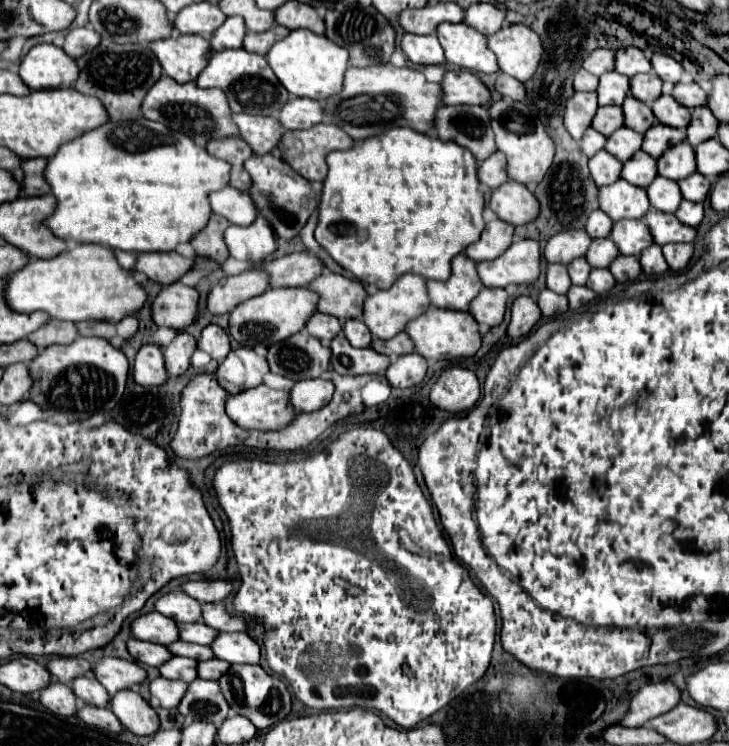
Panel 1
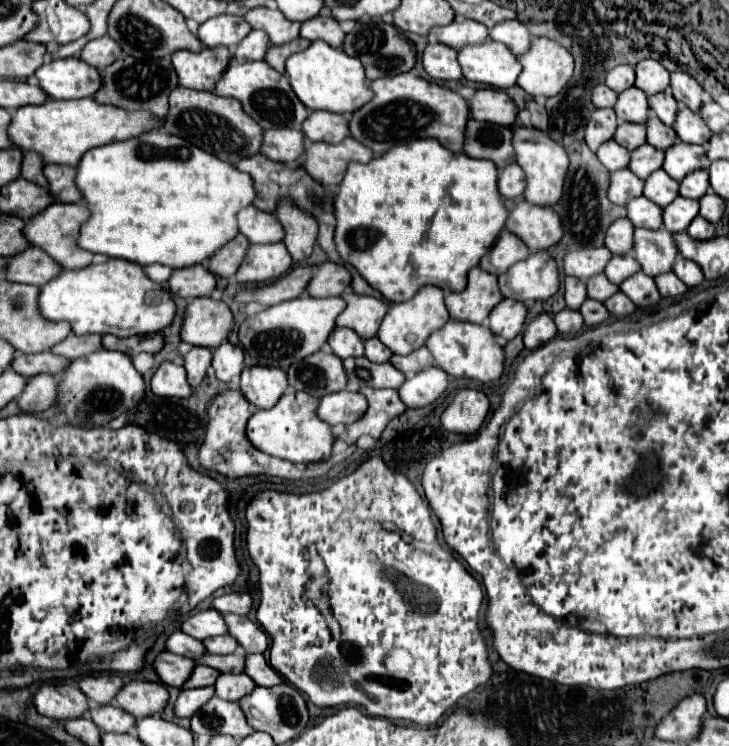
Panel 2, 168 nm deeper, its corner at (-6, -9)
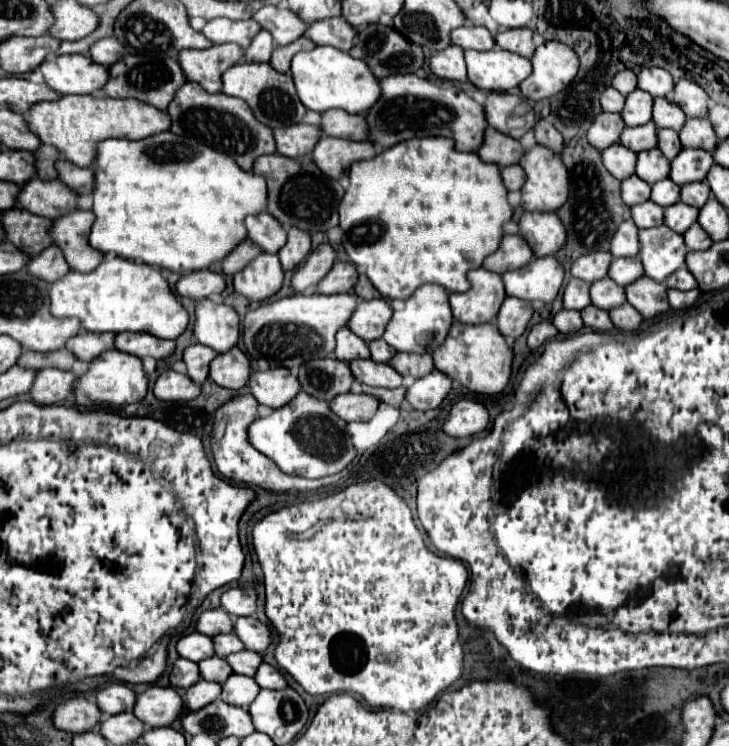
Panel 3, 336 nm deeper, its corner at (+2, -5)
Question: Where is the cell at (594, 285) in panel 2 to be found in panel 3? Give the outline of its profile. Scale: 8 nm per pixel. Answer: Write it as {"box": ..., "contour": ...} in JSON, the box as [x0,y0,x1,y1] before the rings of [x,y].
{"box":[590,278,626,310],"contour":[[[610,278],[594,282],[590,286],[590,296],[592,296],[592,304],[602,308],[602,310],[618,308],[618,306],[622,306],[626,302],[626,290],[622,286],[618,286]]]}

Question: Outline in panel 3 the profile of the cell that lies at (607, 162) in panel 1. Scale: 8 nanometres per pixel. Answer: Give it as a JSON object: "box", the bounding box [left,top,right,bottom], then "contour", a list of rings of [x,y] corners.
{"box":[622,176,650,206],"contour":[[[630,176],[622,182],[622,200],[626,200],[628,206],[646,202],[650,198],[650,184],[640,180],[638,176]]]}

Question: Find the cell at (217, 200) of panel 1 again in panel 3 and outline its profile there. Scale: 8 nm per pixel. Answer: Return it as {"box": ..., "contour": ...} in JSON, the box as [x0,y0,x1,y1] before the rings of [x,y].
{"box":[246,212,286,254],"contour":[[[268,212],[248,216],[246,228],[248,228],[248,238],[256,242],[260,248],[264,248],[264,252],[278,254],[282,244],[286,244],[286,230]]]}

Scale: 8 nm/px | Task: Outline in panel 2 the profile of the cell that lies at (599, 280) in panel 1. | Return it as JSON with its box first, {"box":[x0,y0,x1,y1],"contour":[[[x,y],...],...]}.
{"box":[604,292,636,318],"contour":[[[616,292],[616,294],[614,294],[614,296],[610,296],[604,304],[606,304],[608,312],[610,312],[612,316],[618,316],[618,318],[628,316],[628,314],[632,314],[632,312],[636,310],[634,302],[632,302],[624,292]]]}

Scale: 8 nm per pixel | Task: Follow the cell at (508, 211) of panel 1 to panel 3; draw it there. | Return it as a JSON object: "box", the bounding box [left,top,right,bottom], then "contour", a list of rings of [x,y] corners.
{"box":[520,212,566,256],"contour":[[[524,212],[520,220],[520,236],[528,240],[534,256],[556,254],[566,244],[566,228],[554,212]]]}

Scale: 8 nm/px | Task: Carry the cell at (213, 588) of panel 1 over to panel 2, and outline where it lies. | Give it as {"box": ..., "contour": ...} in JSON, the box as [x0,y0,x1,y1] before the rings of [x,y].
{"box":[212,592,252,616],"contour":[[[232,592],[232,594],[224,594],[220,598],[214,598],[212,600],[212,608],[216,608],[220,614],[242,614],[246,616],[248,610],[250,610],[250,604],[252,604],[252,598],[250,594],[246,592]]]}

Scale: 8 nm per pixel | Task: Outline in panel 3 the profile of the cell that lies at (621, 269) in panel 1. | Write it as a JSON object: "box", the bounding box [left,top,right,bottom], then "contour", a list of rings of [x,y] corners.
{"box":[626,276,670,318],"contour":[[[642,276],[634,284],[626,286],[626,296],[628,302],[644,316],[644,318],[654,318],[670,310],[670,304],[666,300],[668,286],[664,282],[650,280],[648,276]]]}

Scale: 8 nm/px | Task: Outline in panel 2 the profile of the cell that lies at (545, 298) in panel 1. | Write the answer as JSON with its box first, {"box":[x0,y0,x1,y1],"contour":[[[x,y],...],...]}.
{"box":[552,308,584,334],"contour":[[[564,308],[564,310],[556,312],[552,318],[554,318],[554,324],[556,324],[556,328],[558,328],[560,334],[578,332],[584,326],[582,314],[576,312],[576,310],[570,310],[570,308]]]}

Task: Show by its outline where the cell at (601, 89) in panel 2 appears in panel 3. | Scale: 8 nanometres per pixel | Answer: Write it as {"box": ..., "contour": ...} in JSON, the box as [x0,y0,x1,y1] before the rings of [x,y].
{"box":[600,88,624,112],"contour":[[[606,88],[600,96],[600,104],[602,104],[604,112],[622,112],[624,96],[614,88]]]}

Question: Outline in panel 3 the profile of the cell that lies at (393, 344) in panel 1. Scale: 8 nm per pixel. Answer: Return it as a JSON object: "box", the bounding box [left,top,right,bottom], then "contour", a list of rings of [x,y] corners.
{"box":[390,352,434,378],"contour":[[[398,352],[390,360],[390,366],[394,370],[398,370],[402,376],[410,374],[414,378],[422,378],[434,370],[434,362],[432,362],[432,356],[428,352],[426,354],[400,354]]]}

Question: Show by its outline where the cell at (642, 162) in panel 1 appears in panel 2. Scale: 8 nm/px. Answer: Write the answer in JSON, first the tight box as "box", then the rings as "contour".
{"box":[644,168,678,208],"contour":[[[660,168],[644,180],[644,196],[664,208],[678,196],[678,182]]]}

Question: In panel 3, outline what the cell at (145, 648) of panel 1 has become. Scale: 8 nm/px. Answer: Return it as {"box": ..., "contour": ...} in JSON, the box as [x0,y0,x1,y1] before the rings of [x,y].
{"box":[170,658,200,688],"contour":[[[180,658],[176,664],[174,664],[174,670],[172,670],[172,676],[170,676],[170,684],[174,688],[190,688],[190,684],[196,684],[200,680],[200,670],[198,670],[198,664],[196,662],[190,662],[186,658]]]}

